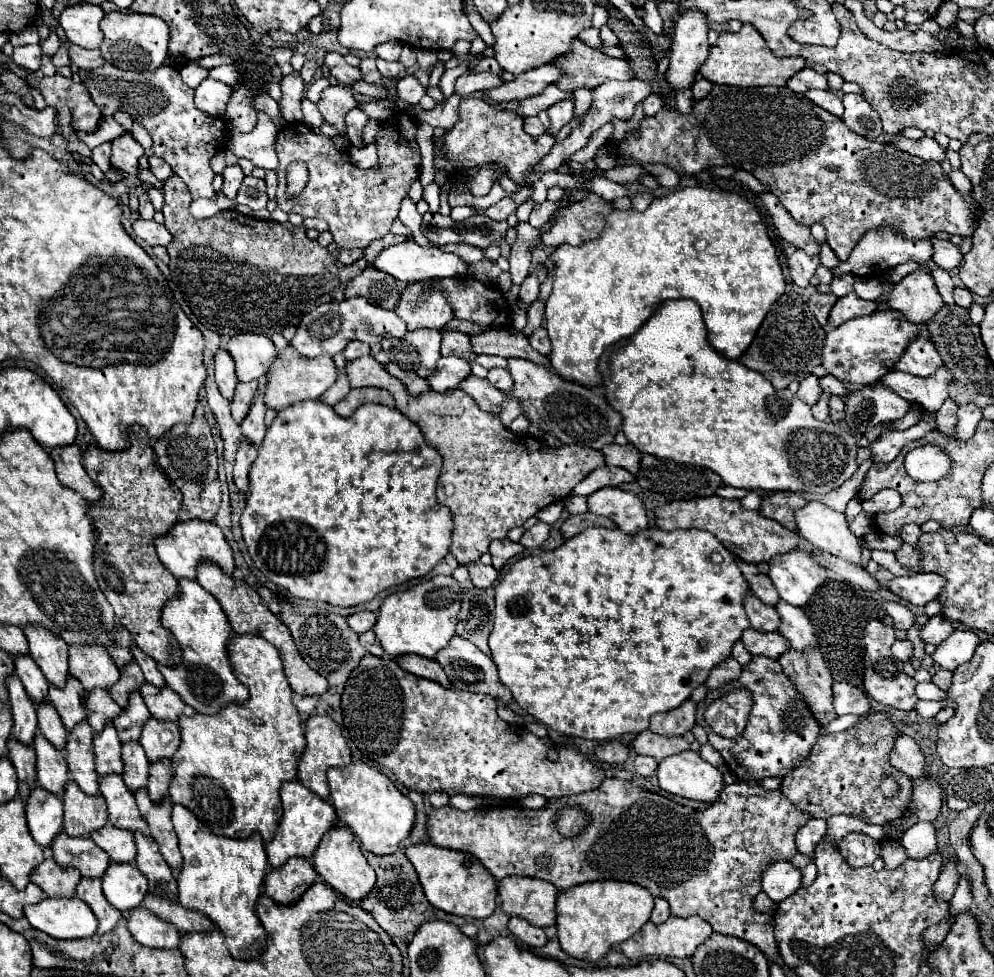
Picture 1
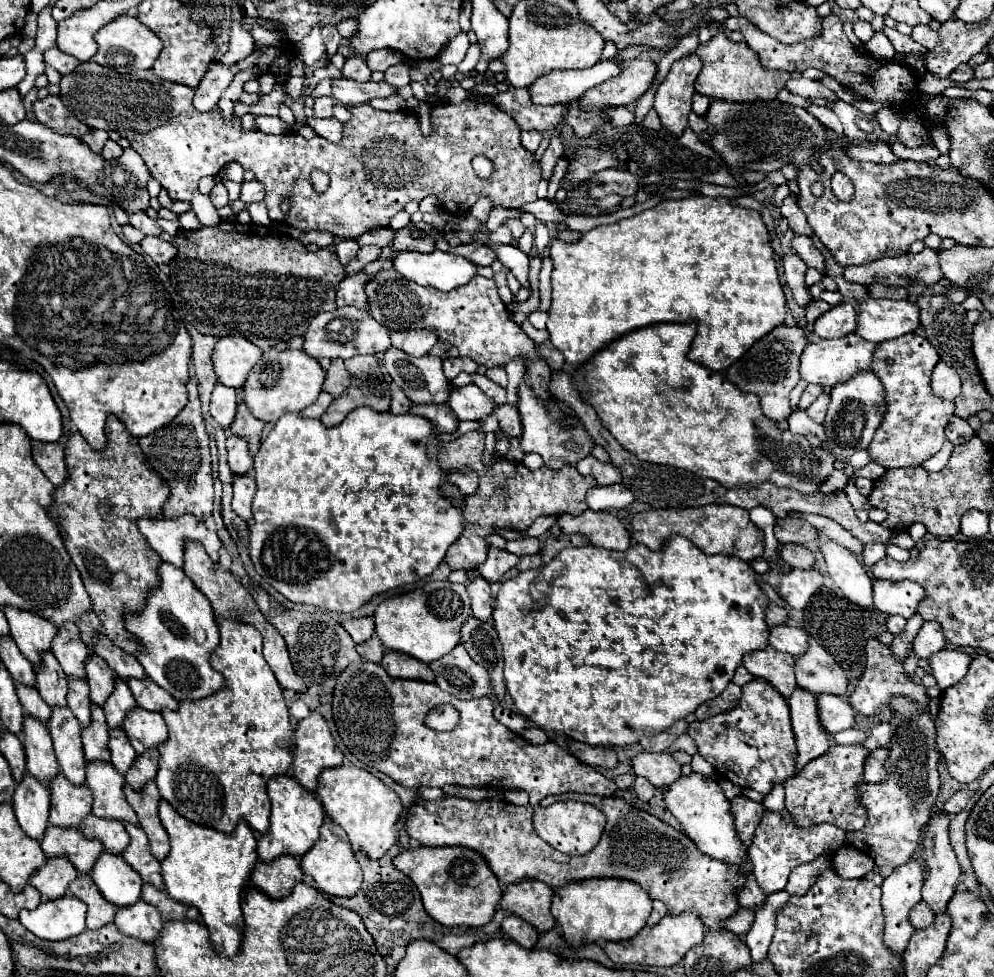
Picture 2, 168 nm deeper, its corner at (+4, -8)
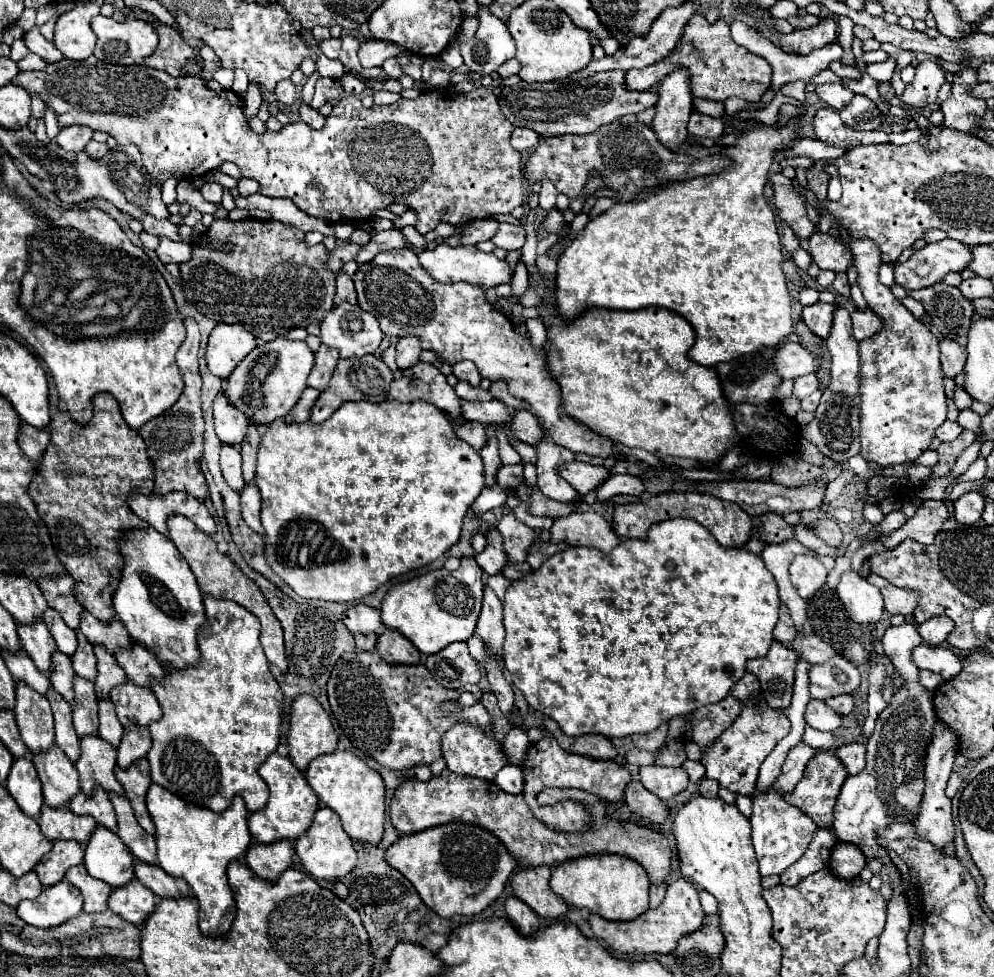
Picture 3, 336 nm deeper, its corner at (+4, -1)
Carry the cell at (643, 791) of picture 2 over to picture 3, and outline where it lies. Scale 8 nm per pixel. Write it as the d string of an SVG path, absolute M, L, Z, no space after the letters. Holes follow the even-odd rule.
M631 781L627 785L625 801L631 807L631 811L651 819L651 823L655 823L655 825L659 825L659 823L663 823L667 819L669 809L655 795L647 793L647 789L643 789L643 785L639 781Z

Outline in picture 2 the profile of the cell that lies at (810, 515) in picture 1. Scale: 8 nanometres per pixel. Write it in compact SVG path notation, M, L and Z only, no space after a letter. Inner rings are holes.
M825 540L821 544L821 554L825 558L829 576L833 578L835 586L843 590L847 600L861 608L871 608L873 606L871 578L865 572L865 568L859 564L855 554L835 544L833 540Z

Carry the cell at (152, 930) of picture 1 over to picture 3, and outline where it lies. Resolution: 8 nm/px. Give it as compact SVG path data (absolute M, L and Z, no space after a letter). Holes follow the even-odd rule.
M133 879L127 887L113 889L109 897L109 909L139 927L155 909L155 893Z

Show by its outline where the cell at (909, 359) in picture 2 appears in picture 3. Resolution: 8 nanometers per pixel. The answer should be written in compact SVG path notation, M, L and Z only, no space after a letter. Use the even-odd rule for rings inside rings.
M849 239L855 265L859 271L859 287L867 299L867 305L875 309L877 315L883 317L883 329L871 339L861 341L861 455L867 461L875 461L879 465L895 465L905 461L915 461L923 451L929 449L935 429L947 419L947 395L943 387L943 371L939 363L939 341L937 337L915 319L899 299L891 293L889 287L881 285L877 279L879 265L883 263L879 257L879 249L869 239Z

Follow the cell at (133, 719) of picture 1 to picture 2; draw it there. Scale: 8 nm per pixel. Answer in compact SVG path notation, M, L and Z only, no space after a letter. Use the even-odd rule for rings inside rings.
M115 678L115 690L103 704L103 712L105 712L109 728L121 728L131 708L135 708L135 698L131 696L131 690L121 678Z

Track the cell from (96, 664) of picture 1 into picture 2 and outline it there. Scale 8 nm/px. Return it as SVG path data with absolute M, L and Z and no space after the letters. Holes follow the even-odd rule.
M65 622L59 630L57 636L51 642L51 652L59 660L63 672L67 676L79 676L85 678L83 672L83 660L89 654L89 648L79 636L79 630L73 622Z

